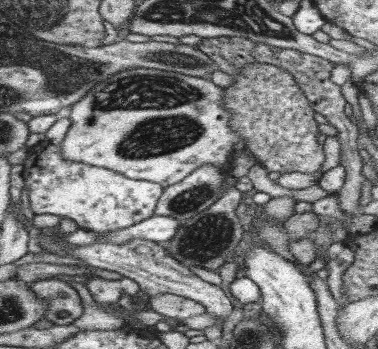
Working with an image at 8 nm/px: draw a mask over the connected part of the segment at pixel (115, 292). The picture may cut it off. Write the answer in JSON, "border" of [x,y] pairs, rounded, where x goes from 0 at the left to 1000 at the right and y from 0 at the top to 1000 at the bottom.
{"border":[[[265,794],[230,799],[222,822],[238,851],[257,865],[307,865],[320,842],[349,851],[365,834],[360,808],[333,794],[320,794],[317,802],[270,802]]]}

